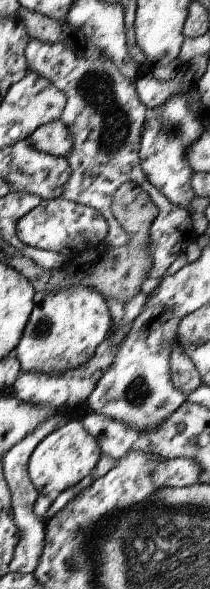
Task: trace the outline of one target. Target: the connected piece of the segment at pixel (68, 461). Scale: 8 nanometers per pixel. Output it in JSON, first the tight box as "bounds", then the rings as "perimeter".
{"bounds":[29,418,101,496],"perimeter":[[[69,418],[66,424],[48,434],[36,446],[29,459],[29,478],[39,495],[58,496],[88,476],[101,459],[96,438],[86,432],[80,421]]]}

